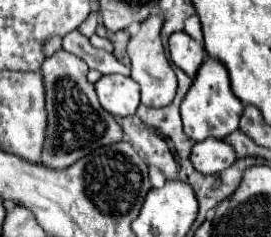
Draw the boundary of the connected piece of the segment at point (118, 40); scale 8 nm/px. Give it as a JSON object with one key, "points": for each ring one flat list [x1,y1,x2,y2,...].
{"points":[[117,31,117,33,111,33,109,35,109,39,113,41,113,47,115,47,115,51,113,51,113,55,121,61,121,63,125,63,125,65,129,65,129,57,127,57,127,43,129,43,129,39,131,39,131,35,129,35,129,31]]}

